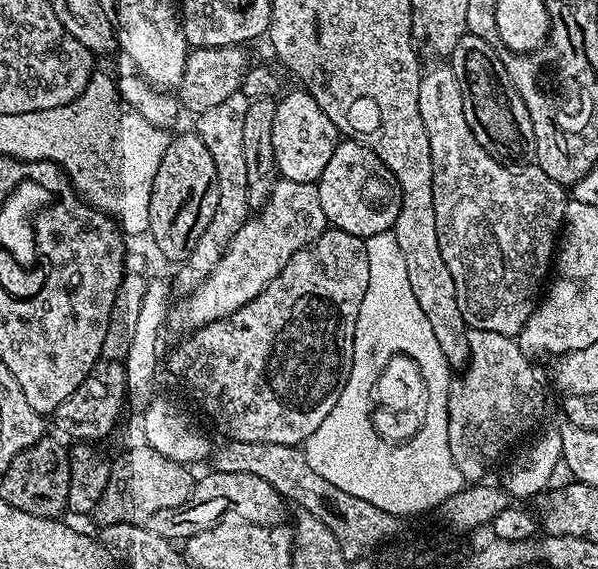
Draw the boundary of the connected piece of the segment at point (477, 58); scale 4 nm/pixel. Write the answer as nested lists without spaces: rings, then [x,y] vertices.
[[[467,31],[460,39],[460,43],[456,43],[456,47],[450,52],[448,64],[454,70],[456,79],[462,88],[464,115],[468,119],[468,127],[472,127],[472,135],[476,135],[476,143],[480,143],[480,147],[484,147],[484,151],[488,151],[488,155],[492,155],[497,161],[525,162],[529,158],[526,156],[534,153],[532,119],[528,115],[528,107],[524,107],[524,99],[520,99],[512,79],[508,79],[508,71],[504,67],[502,56],[487,41]]]

